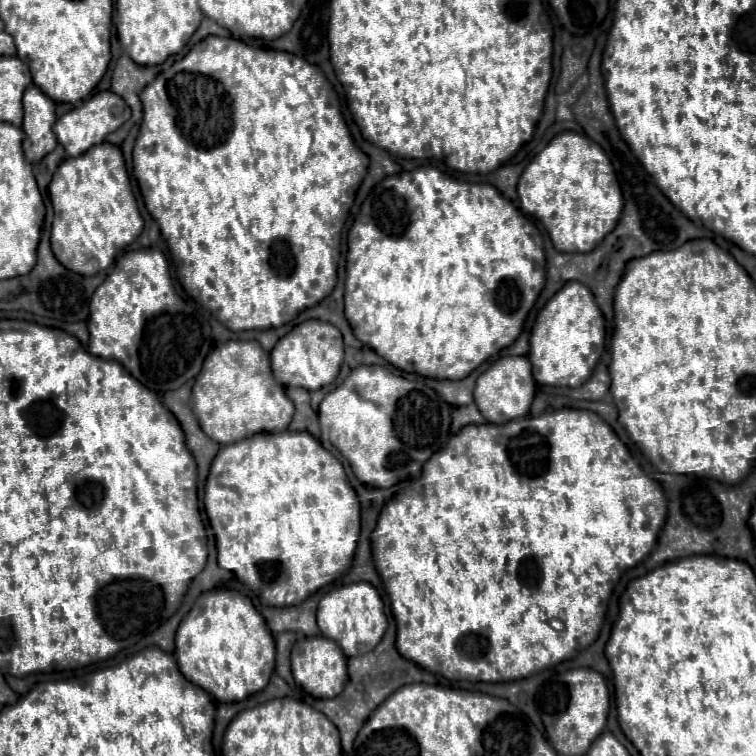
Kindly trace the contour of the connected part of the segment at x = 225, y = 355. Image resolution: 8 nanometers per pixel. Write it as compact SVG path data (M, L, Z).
M227 341L225 345L211 351L203 363L201 373L195 379L189 405L195 413L201 429L221 445L237 443L249 435L255 435L257 431L261 431L261 433L285 431L293 417L293 411L295 411L291 399L285 395L285 387L281 387L273 379L269 353L263 351L263 347L257 341Z

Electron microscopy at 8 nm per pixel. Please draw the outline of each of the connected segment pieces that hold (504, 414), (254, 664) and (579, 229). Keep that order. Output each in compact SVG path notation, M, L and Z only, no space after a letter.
M501 357L495 361L475 383L475 405L479 407L481 415L495 425L503 425L513 419L521 419L529 413L531 401L535 397L535 381L531 375L529 359L523 357Z
M229 589L203 593L195 601L177 629L175 645L183 677L223 703L243 701L265 689L275 669L275 641L263 615L249 597Z
M559 133L527 165L519 179L519 202L523 213L539 219L551 235L557 251L589 253L611 233L623 211L623 195L605 151L587 135Z

